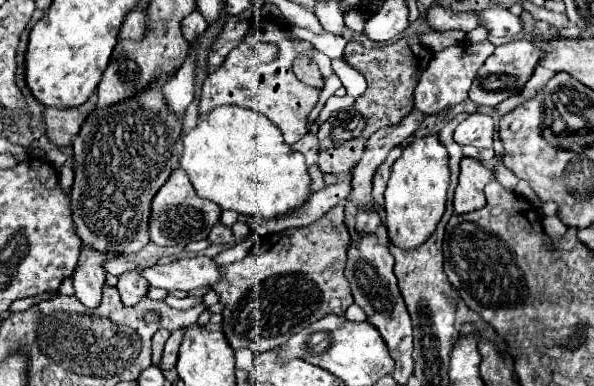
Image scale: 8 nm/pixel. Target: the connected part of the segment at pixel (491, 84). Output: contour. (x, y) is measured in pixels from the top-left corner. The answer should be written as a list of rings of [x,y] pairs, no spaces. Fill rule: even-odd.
[[[513,40],[505,46],[495,48],[495,52],[485,60],[481,72],[477,72],[477,80],[473,80],[469,98],[479,106],[497,106],[505,98],[515,96],[523,90],[537,62],[539,62],[539,50],[529,40]]]

